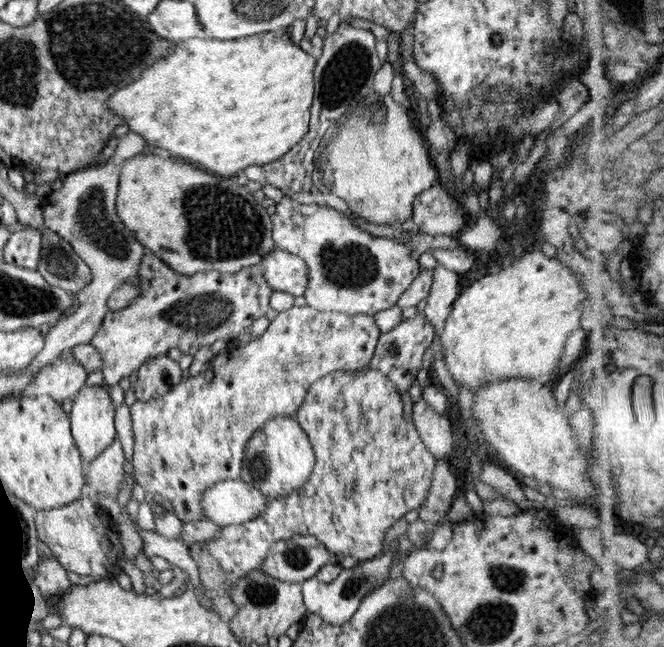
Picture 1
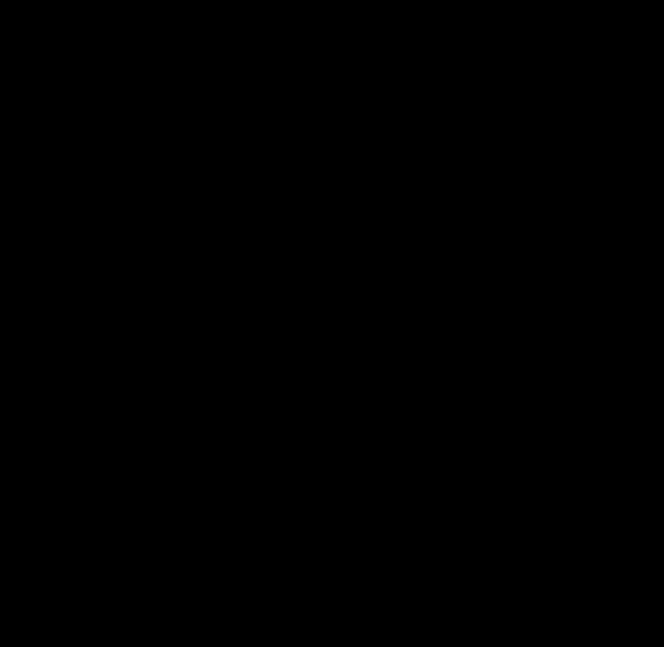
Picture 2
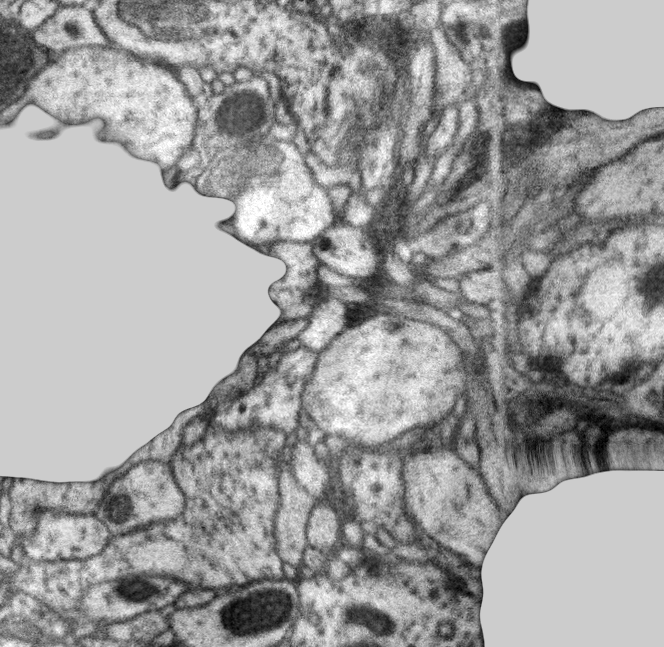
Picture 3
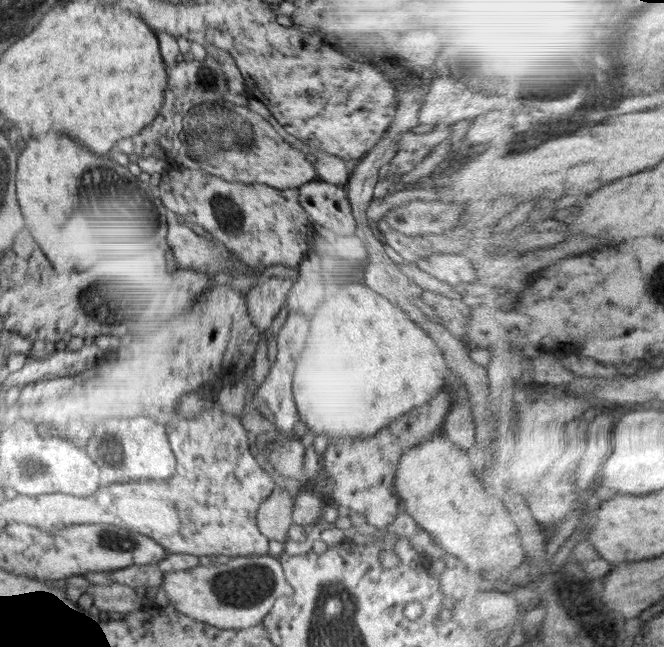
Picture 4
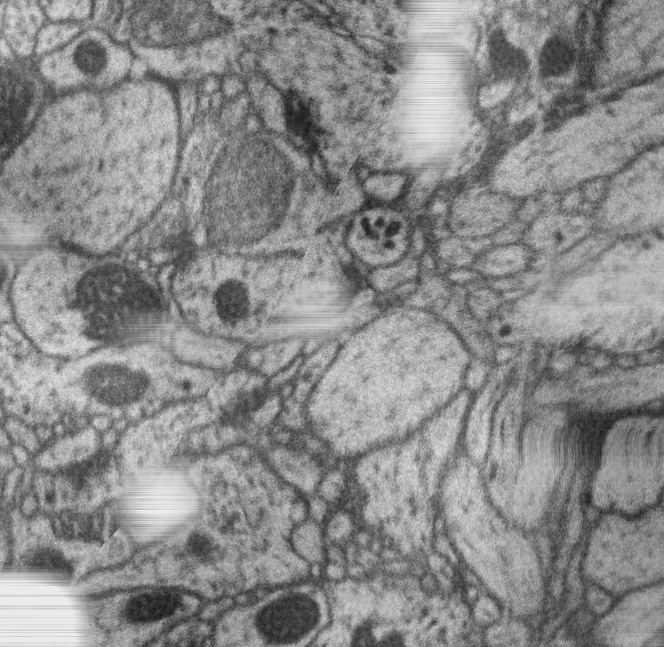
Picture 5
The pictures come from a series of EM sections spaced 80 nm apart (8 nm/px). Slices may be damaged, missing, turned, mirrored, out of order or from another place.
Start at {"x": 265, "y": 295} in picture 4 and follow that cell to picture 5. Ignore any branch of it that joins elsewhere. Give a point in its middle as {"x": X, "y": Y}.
{"x": 133, "y": 381}

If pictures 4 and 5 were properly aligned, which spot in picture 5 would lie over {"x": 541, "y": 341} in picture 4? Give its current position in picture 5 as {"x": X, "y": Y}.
{"x": 566, "y": 335}

